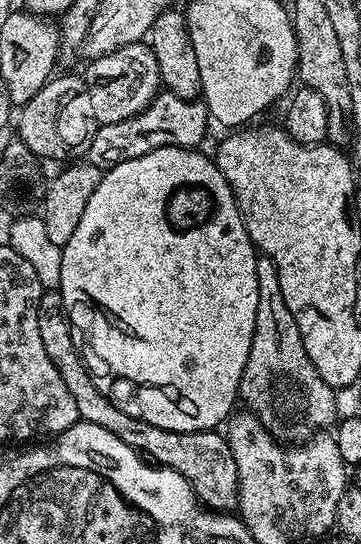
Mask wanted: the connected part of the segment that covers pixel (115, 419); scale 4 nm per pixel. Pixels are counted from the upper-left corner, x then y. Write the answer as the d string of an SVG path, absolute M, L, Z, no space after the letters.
M57 290L43 291L38 307L38 317L40 318L40 339L44 341L44 350L48 353L48 358L52 358L52 366L60 370L60 378L64 378L64 386L68 386L68 391L72 394L72 399L76 401L76 410L79 417L85 423L92 426L100 426L108 430L108 434L116 434L129 448L141 450L155 465L163 468L171 468L174 472L179 472L183 478L190 483L190 488L195 496L205 507L211 510L221 510L227 514L233 513L238 507L238 475L236 474L236 458L230 449L229 439L225 435L221 436L221 431L211 430L208 432L177 432L176 430L164 430L160 426L152 426L141 415L133 414L129 416L122 408L117 408L100 389L97 388L92 379L79 345L76 343L75 333L70 327L70 321L66 319L66 307L62 301L62 294Z

